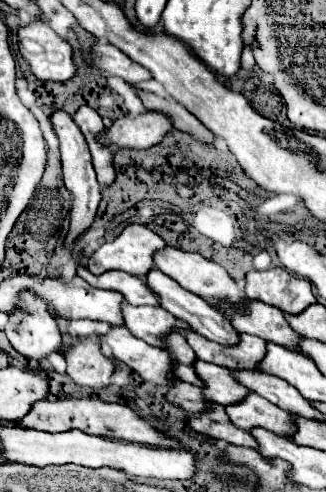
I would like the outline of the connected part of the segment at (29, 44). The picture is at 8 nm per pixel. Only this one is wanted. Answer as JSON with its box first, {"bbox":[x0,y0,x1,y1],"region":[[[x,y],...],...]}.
{"bbox":[19,21,77,81],"region":[[[43,21],[19,29],[19,49],[41,81],[67,81],[77,73],[73,47]]]}

